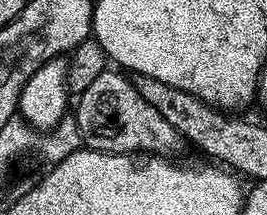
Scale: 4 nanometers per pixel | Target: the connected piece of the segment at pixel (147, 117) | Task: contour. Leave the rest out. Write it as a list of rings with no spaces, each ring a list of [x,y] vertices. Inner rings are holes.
[[[113,69],[99,73],[93,84],[80,92],[75,108],[83,144],[91,151],[107,151],[111,155],[130,153],[165,153],[183,143],[181,133],[166,121],[162,114],[140,96],[132,78],[120,75]]]

